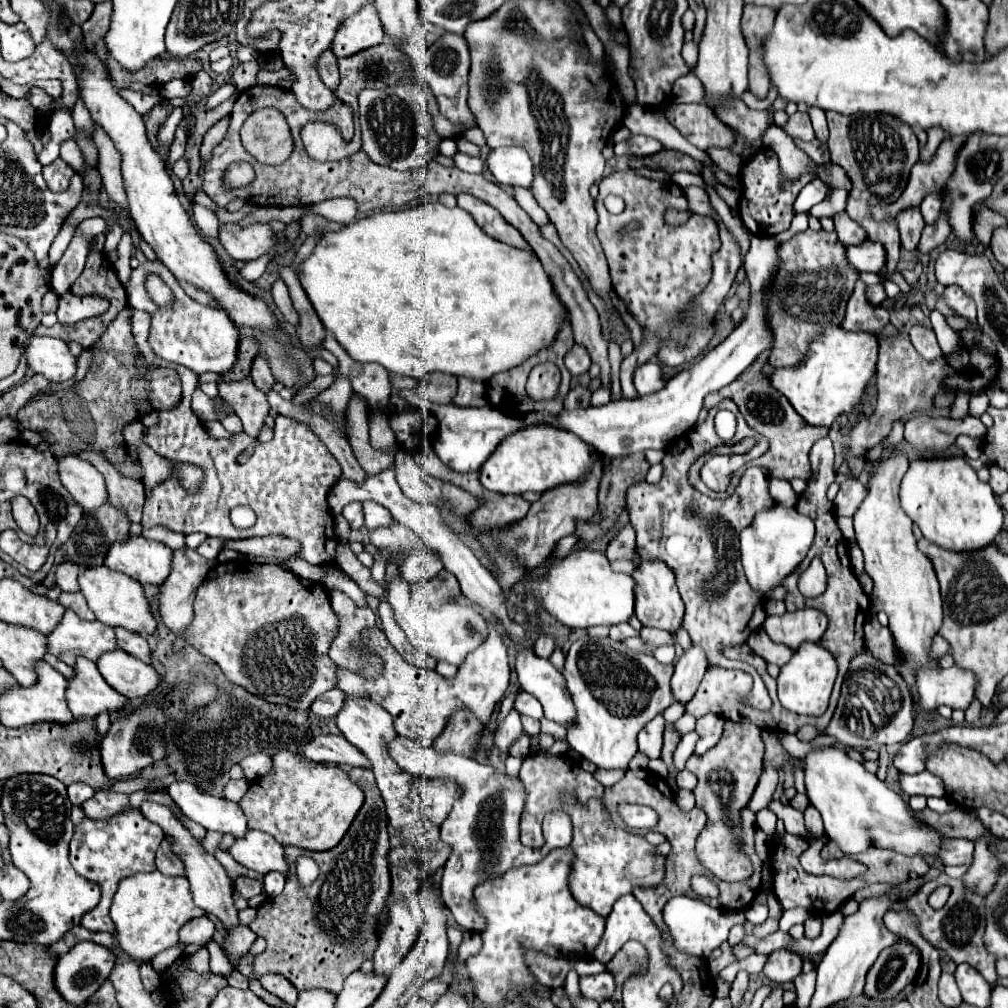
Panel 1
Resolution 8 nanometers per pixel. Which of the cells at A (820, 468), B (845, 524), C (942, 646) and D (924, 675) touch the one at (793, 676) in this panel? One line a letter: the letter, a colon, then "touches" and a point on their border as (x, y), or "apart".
A: touches (830, 652)
B: apart
C: apart
D: apart

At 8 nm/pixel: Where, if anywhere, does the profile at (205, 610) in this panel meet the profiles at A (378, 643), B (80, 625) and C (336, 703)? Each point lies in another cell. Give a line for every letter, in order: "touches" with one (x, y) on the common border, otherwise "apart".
A: touches (336, 676)
B: apart
C: touches (320, 695)

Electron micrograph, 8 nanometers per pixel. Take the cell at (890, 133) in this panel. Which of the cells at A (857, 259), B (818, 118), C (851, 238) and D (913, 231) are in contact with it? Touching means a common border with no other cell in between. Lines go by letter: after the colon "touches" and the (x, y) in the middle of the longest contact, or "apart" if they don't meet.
A: touches (884, 252)
B: touches (828, 126)
C: touches (856, 222)
D: touches (898, 232)

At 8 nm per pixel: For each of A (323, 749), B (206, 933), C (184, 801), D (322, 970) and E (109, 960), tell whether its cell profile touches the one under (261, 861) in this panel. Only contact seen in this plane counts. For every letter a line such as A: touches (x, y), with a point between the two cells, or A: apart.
A: apart
B: apart
C: touches (243, 836)
D: touches (285, 860)
E: apart

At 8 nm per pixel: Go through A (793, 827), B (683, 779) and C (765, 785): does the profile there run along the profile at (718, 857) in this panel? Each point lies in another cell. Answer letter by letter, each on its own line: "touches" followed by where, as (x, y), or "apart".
A: apart
B: touches (695, 775)
C: touches (757, 782)

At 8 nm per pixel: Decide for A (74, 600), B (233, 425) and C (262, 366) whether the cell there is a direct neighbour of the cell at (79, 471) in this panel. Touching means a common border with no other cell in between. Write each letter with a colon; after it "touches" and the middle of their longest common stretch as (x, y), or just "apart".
A: apart
B: apart
C: apart

